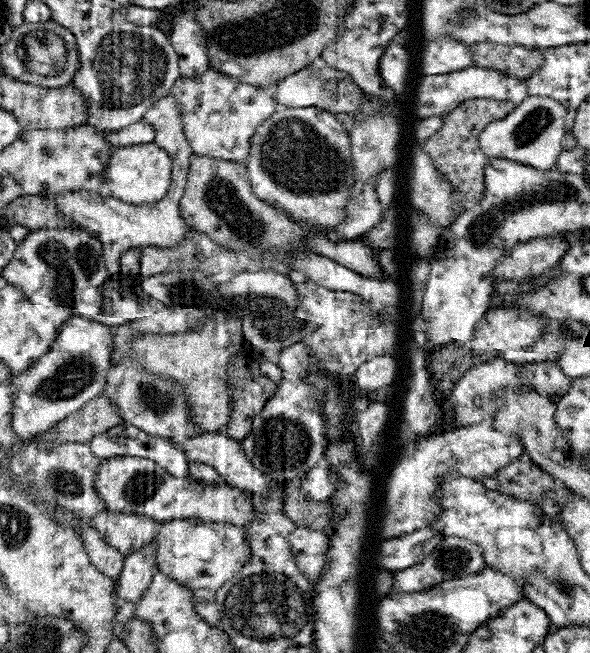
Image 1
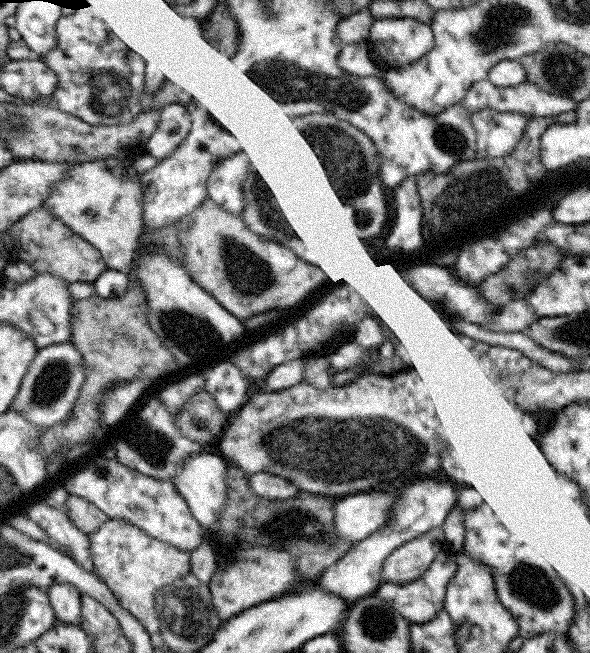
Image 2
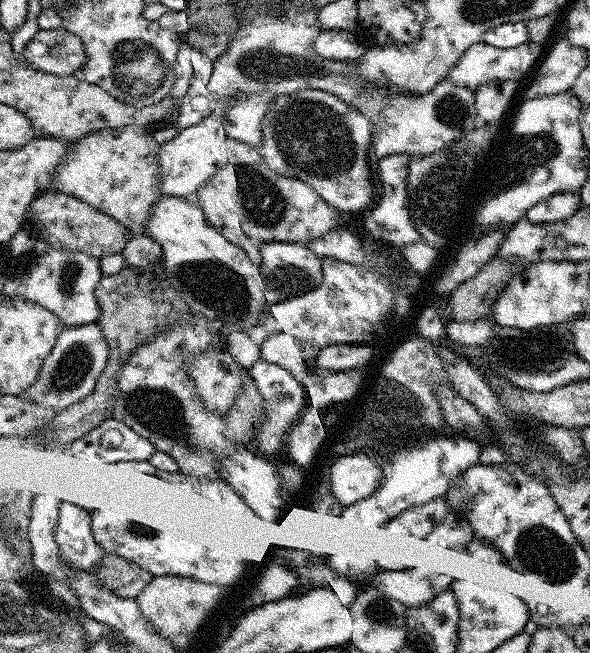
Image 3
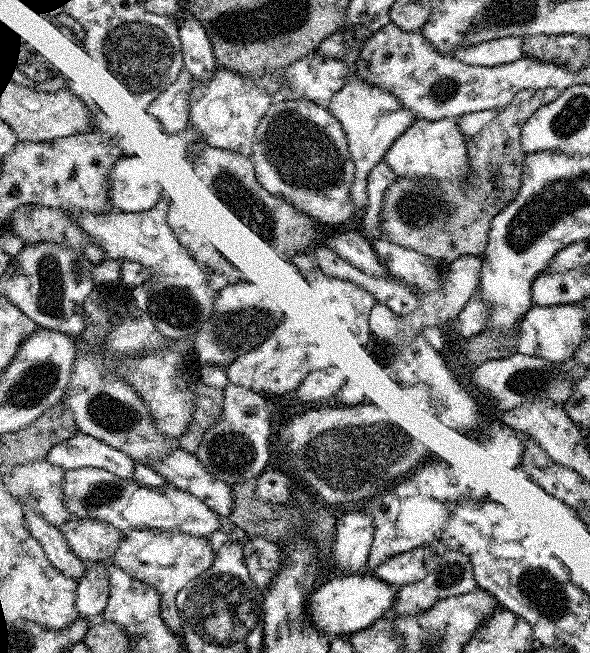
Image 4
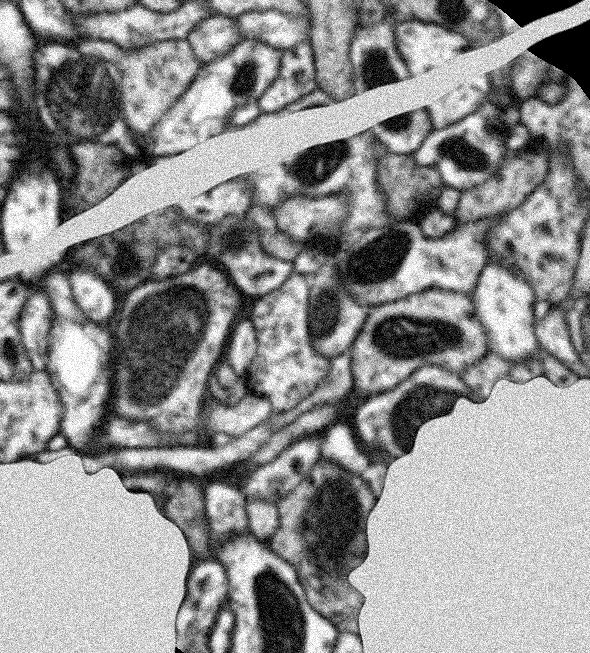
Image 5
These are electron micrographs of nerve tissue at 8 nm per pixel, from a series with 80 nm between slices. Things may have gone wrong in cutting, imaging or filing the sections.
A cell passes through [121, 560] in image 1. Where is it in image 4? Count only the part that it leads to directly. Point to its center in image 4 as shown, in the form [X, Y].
[55, 544]

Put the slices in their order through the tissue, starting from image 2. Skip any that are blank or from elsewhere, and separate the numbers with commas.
2, 3, 5, 4, 1

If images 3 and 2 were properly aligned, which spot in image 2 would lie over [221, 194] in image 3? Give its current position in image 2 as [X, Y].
[194, 234]

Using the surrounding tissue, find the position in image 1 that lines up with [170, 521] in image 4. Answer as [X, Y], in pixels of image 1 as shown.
[212, 514]

